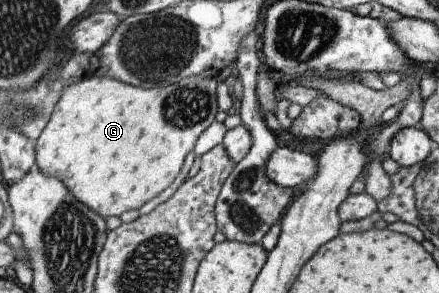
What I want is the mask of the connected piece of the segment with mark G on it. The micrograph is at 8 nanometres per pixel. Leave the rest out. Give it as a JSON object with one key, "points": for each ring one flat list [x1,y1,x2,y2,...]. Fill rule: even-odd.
{"points":[[88,74,81,82,70,84,56,103,49,122,34,143,35,168,59,179,78,201,102,217,118,217,124,211,140,209,140,205,154,199,178,177,186,155,215,121,219,111,218,84,216,78,190,76,177,84,140,89,116,79]]}

